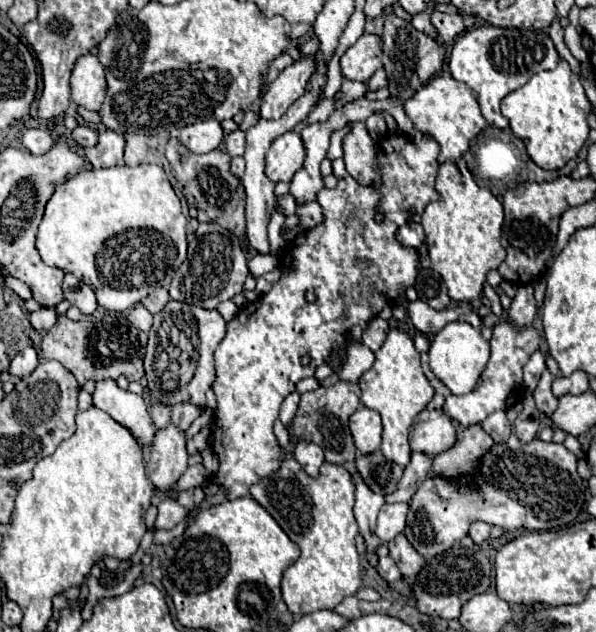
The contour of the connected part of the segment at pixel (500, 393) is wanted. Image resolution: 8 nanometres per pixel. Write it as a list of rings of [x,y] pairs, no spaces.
[[[501,321],[501,325],[493,327],[493,337],[491,337],[491,357],[471,393],[465,395],[449,395],[443,405],[443,413],[449,419],[455,419],[459,425],[469,427],[475,423],[481,423],[487,415],[493,411],[507,411],[511,409],[521,397],[523,397],[523,365],[531,357],[531,353],[539,347],[539,333],[533,327],[527,327],[519,331],[513,327],[509,321]]]

